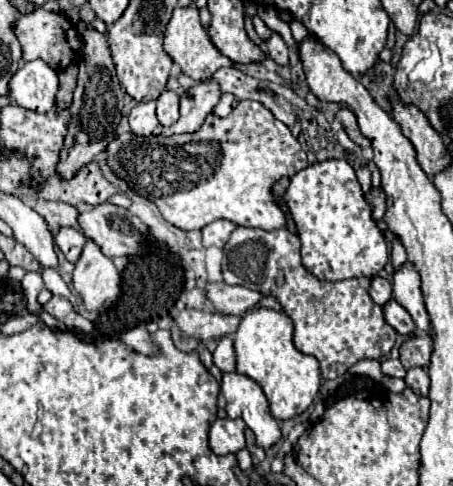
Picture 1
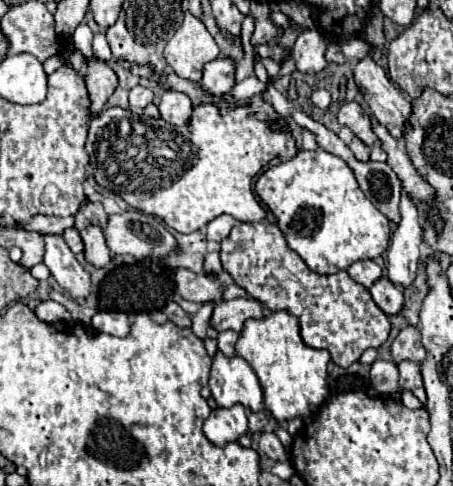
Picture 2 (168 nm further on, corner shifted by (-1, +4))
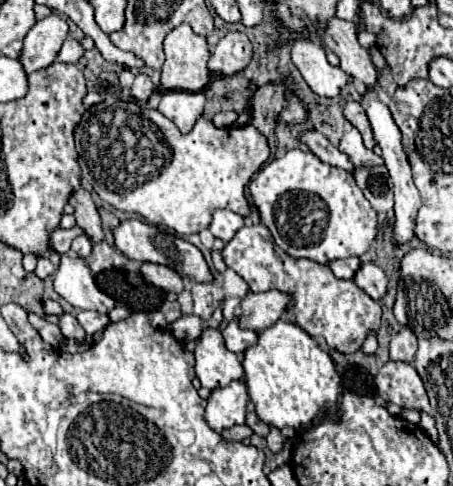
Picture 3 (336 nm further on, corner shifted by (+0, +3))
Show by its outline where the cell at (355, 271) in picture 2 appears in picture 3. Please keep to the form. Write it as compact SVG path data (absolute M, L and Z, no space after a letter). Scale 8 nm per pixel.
M348 257L348 259L336 259L332 263L328 263L328 267L332 269L332 273L338 279L352 279L352 275L356 275L356 271L360 269L360 257Z

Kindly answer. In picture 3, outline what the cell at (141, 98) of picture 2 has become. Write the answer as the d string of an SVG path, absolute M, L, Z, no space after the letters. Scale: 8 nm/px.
M142 73L136 75L134 85L132 85L132 89L130 89L132 97L134 97L138 103L146 103L152 91L154 91L154 85L152 85L150 77L148 77L148 75L142 75Z

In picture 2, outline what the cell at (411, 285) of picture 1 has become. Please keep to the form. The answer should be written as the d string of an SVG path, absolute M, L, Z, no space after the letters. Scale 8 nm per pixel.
M401 190L401 202L399 202L401 220L397 228L391 234L389 242L389 254L387 254L387 276L393 284L405 288L413 284L419 254L421 254L421 242L423 242L423 230L419 224L419 210L413 198Z

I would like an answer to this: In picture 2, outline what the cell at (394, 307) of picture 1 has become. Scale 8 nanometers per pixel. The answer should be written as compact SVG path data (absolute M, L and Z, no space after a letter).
M379 278L371 288L369 288L375 304L387 314L397 314L403 306L403 294L401 290L389 280L389 278Z

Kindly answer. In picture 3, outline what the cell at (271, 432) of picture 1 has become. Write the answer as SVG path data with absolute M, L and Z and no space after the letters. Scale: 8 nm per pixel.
M214 327L202 331L196 343L196 377L202 387L214 391L216 387L226 387L230 381L244 379L242 365L234 353L224 347L222 333Z

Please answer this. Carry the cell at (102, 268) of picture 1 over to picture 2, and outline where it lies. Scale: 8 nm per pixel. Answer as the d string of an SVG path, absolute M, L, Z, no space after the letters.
M89 224L87 228L79 230L79 234L81 234L83 244L85 244L85 258L97 268L105 266L111 260L111 254L109 254L109 248L105 244L103 230L99 226Z

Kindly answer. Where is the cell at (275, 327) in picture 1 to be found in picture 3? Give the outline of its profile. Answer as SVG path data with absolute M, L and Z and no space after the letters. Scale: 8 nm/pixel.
M282 319L258 333L258 341L244 351L242 367L248 395L258 417L266 425L274 425L278 429L300 429L310 425L322 409L336 405L340 397L340 377L334 369L332 357L324 353L318 341L306 331Z

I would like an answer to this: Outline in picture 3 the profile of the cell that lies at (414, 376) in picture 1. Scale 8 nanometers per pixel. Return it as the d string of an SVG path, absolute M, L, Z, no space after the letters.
M388 361L376 375L376 389L380 397L396 403L402 409L416 409L430 413L428 395L418 371L412 363Z

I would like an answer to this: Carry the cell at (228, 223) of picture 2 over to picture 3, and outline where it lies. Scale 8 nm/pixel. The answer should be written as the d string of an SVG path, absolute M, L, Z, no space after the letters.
M218 209L218 211L214 213L214 219L212 219L212 223L210 223L208 229L210 229L210 233L212 233L214 237L218 237L218 239L222 239L224 243L228 243L242 225L244 225L244 219L242 219L240 215L232 213L232 211L220 211L220 209Z

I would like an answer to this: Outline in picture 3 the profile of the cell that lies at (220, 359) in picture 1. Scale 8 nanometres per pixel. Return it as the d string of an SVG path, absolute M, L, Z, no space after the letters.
M230 321L228 327L222 331L222 337L224 337L224 343L226 343L226 349L240 355L246 351L246 347L254 345L256 343L256 337L258 333L254 331L248 331L248 329L240 329L238 327L238 321Z

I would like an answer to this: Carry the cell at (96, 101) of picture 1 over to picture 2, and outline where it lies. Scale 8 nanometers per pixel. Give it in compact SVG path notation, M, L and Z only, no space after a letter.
M91 58L87 62L87 76L85 76L85 84L89 90L89 98L91 98L91 112L97 114L101 112L101 108L105 106L107 98L113 94L113 90L118 86L118 77L109 64Z

